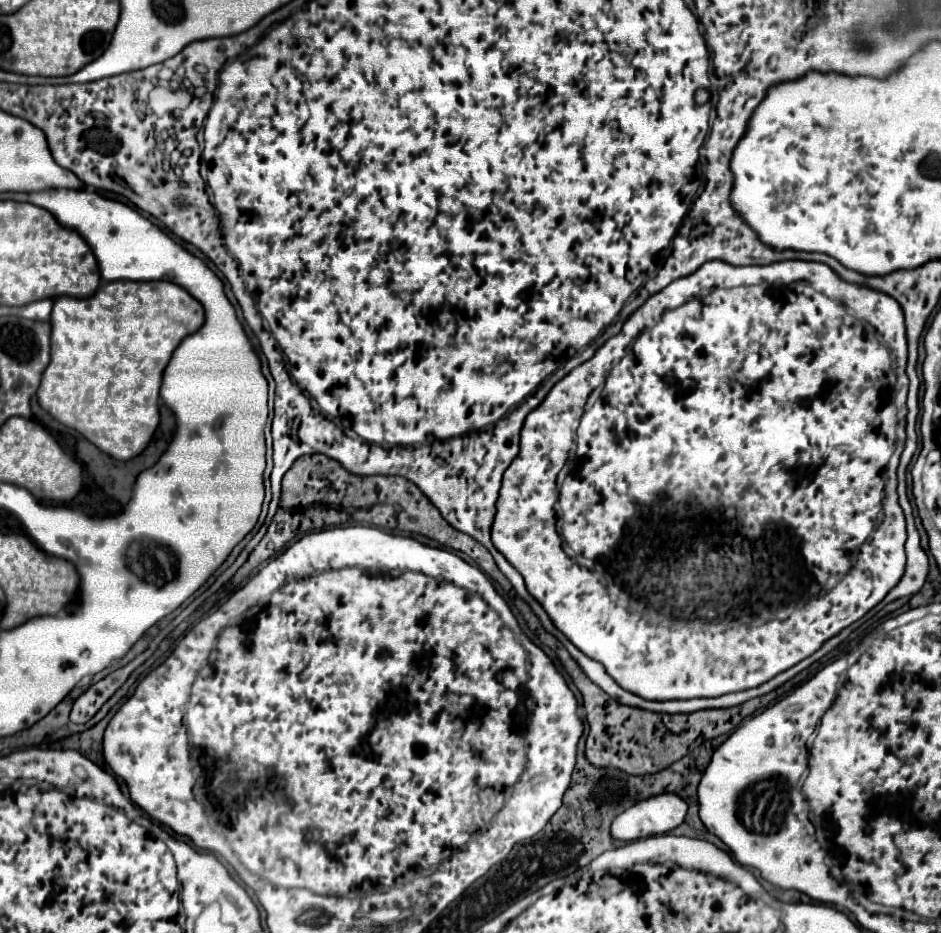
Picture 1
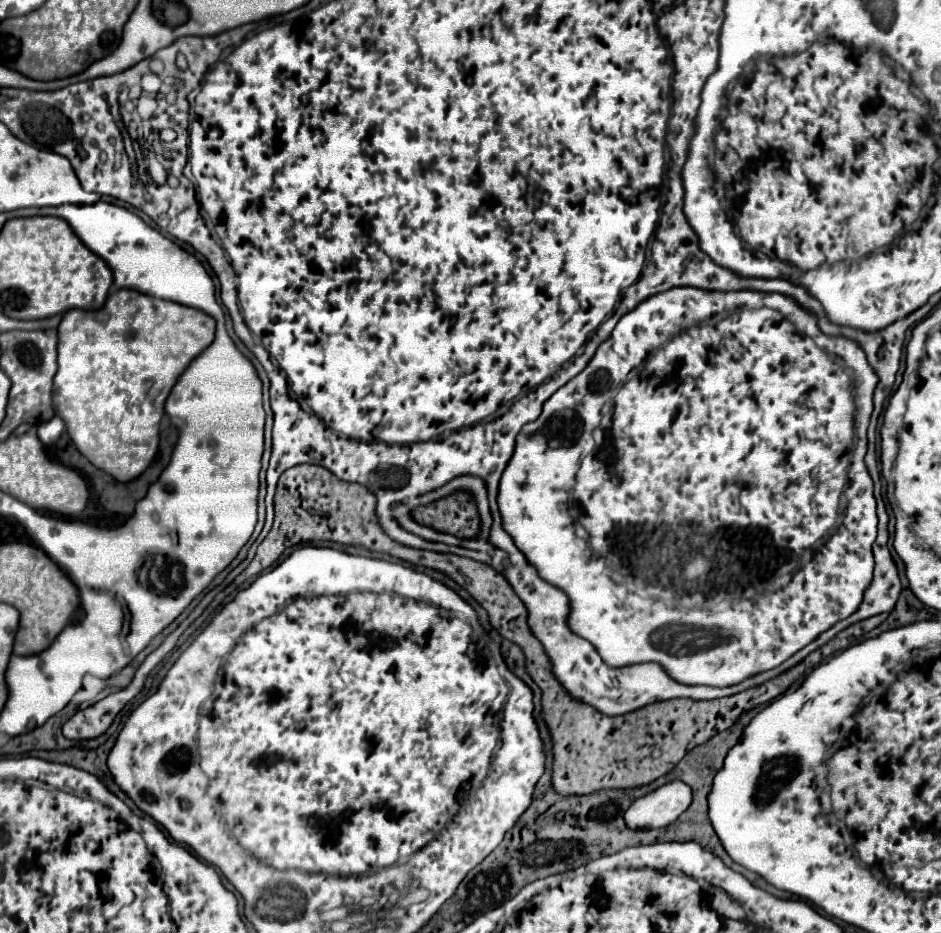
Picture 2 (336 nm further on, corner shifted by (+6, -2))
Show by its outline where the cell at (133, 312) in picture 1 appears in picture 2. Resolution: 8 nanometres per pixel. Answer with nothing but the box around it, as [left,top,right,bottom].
[52,290,216,482]

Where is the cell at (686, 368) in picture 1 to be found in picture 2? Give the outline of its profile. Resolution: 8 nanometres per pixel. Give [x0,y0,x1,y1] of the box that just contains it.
[498,288,878,688]

